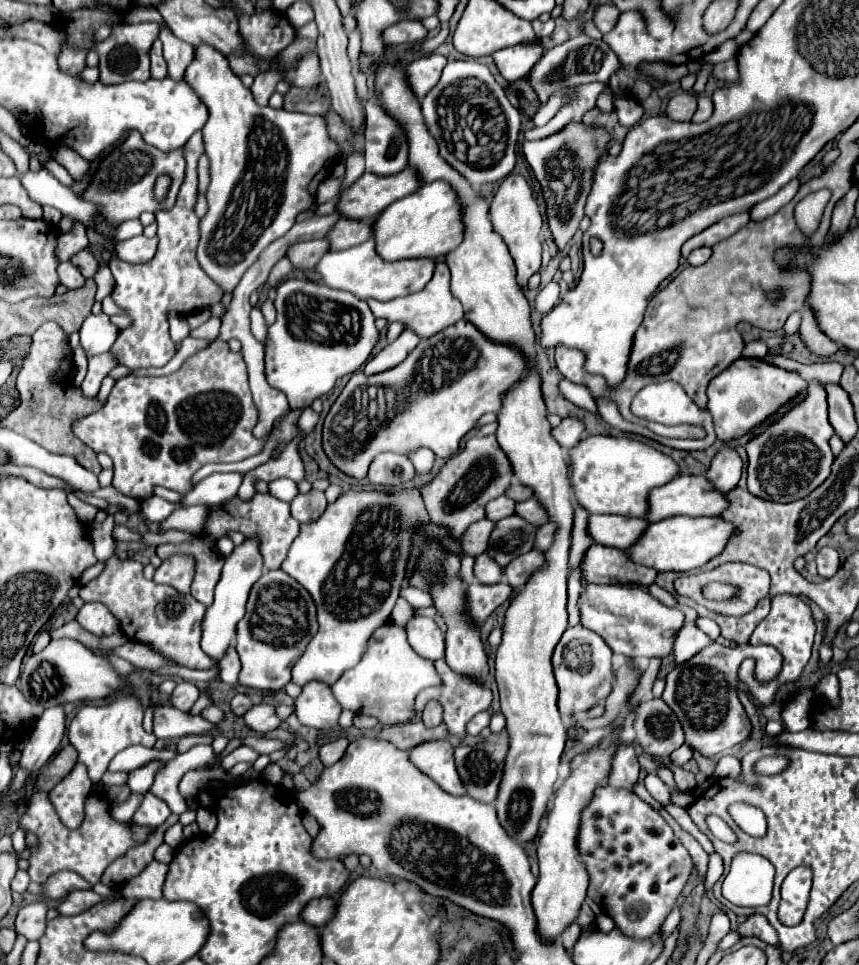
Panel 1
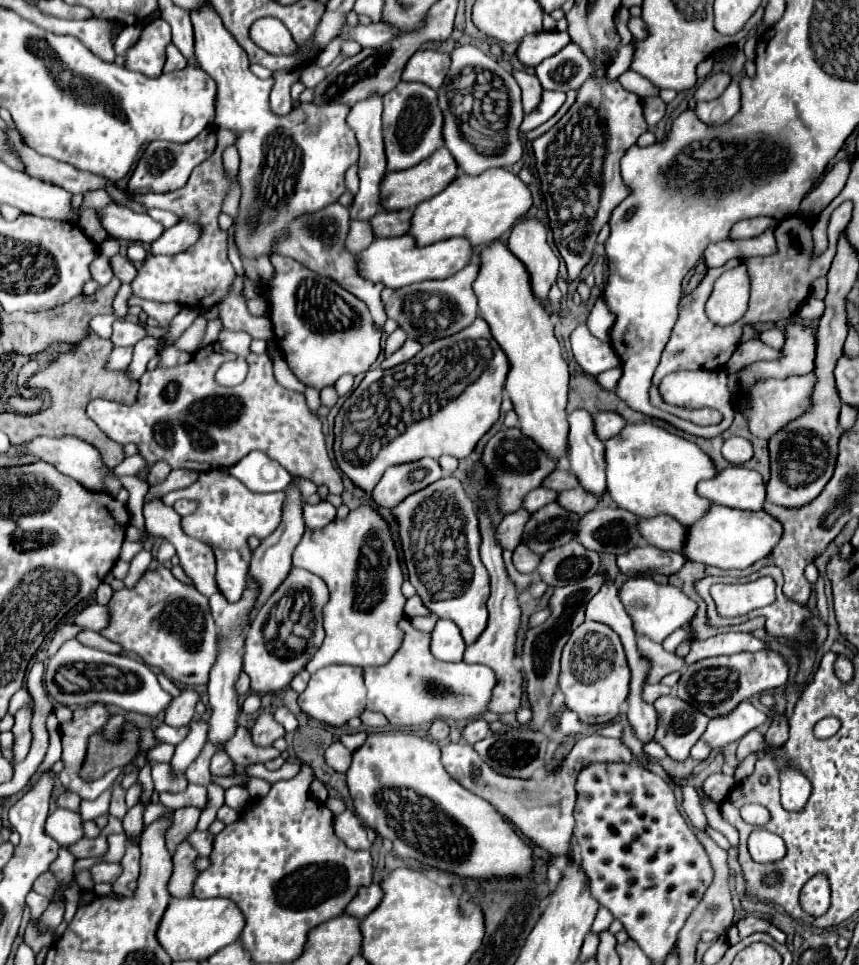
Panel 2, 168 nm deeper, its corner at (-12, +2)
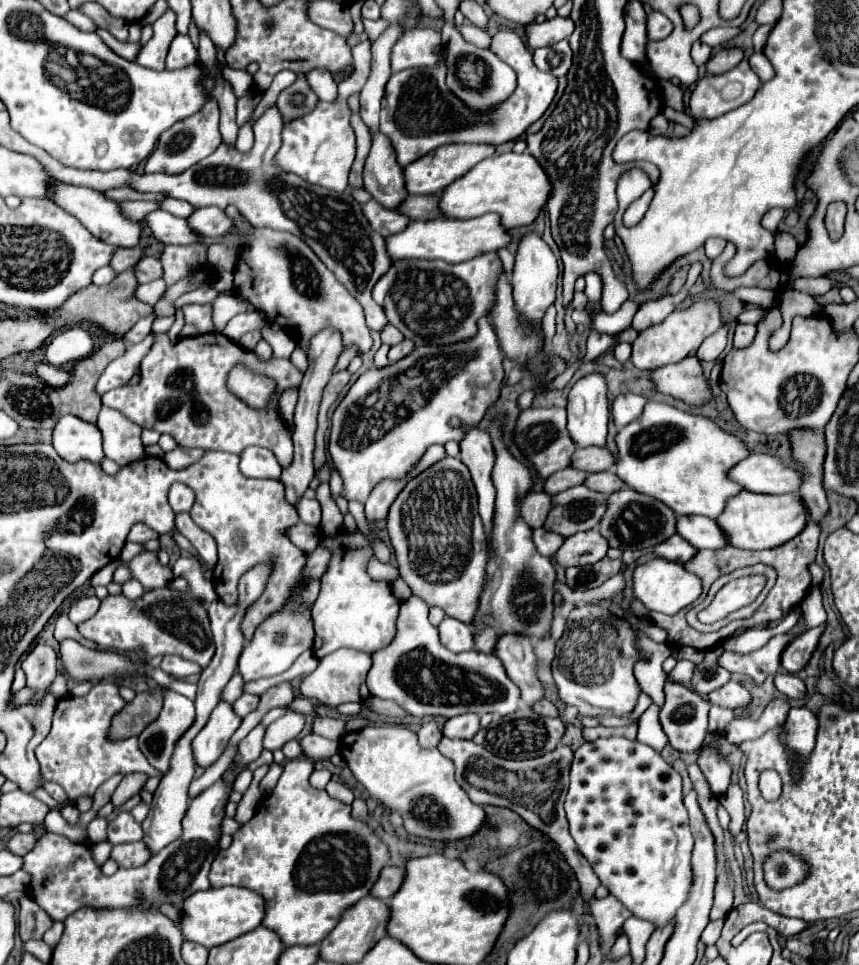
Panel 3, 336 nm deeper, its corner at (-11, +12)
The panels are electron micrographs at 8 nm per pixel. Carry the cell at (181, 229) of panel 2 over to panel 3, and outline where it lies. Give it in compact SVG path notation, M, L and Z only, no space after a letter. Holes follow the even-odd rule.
M207 206L207 208L199 208L197 212L193 212L193 216L189 216L189 226L201 236L217 238L223 236L227 230L235 228L235 222L225 214L225 210Z

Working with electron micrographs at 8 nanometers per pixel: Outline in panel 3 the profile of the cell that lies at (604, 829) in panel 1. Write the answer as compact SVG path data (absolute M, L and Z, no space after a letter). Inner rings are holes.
M599 738L593 742L585 742L575 750L575 760L571 764L571 786L569 786L569 794L565 800L565 812L567 812L567 820L571 826L571 836L577 842L581 854L591 862L595 874L599 876L601 884L605 884L613 896L619 898L619 902L629 908L637 918L645 918L649 922L653 922L655 926L663 926L667 924L671 918L675 918L677 908L687 900L689 896L689 888L691 888L691 852L693 852L693 836L689 830L689 818L687 818L687 810L683 806L683 794L681 794L681 776L671 768L671 764L667 764L659 752L655 752L651 746L641 744L637 740L627 740L627 738Z

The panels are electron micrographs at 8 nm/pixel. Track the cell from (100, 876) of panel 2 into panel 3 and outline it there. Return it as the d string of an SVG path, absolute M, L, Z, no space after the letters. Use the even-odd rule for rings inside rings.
M143 842L117 844L111 852L111 858L119 862L119 868L137 868L143 866L151 858L151 850Z

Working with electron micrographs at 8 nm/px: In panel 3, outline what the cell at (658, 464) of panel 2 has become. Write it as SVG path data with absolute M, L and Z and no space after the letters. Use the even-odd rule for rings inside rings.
M647 402L643 414L621 428L615 440L619 448L617 476L629 488L667 504L677 516L701 514L717 518L727 500L743 490L727 474L749 456L749 448L707 416L691 414L665 402Z

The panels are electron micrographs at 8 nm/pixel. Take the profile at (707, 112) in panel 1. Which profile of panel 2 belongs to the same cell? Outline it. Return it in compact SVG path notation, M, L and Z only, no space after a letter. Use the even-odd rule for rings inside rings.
M730 82L730 86L724 90L724 94L710 102L696 104L696 114L704 124L724 124L728 118L732 118L740 110L740 88L738 82Z

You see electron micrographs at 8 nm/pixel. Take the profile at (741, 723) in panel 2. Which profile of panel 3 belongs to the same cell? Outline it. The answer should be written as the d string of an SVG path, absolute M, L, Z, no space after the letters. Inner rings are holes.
M727 682L723 688L715 690L713 694L709 694L709 700L717 706L727 706L727 708L741 708L745 710L749 706L749 692L745 686L741 686L739 682Z

